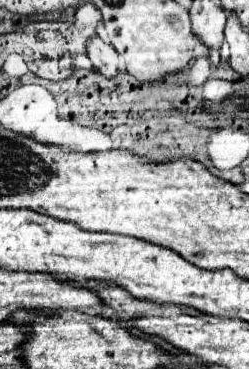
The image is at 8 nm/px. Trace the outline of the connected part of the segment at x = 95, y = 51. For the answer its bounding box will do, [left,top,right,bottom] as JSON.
[88,37,118,77]

